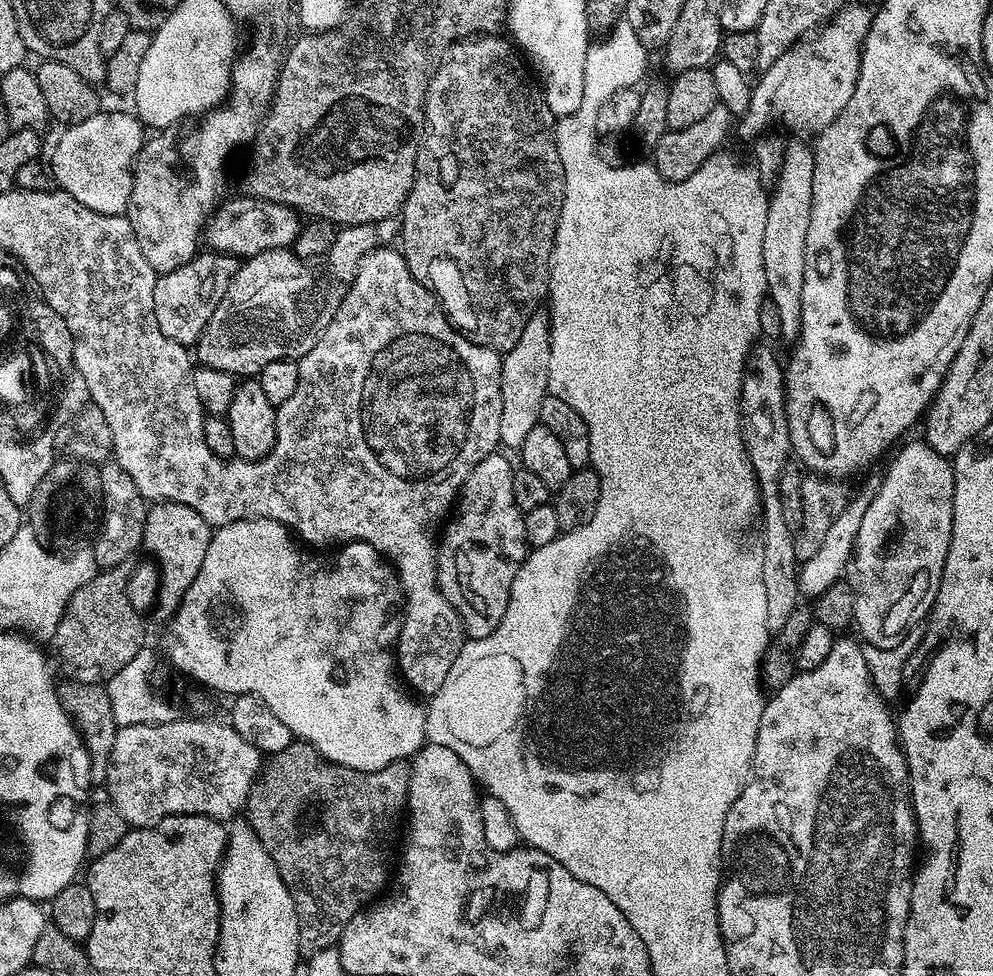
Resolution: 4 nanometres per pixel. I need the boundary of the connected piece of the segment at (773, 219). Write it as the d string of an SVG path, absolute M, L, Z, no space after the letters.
M789 143L781 172L771 189L766 214L766 234L762 237L762 266L766 270L766 296L778 310L782 337L795 341L800 334L802 316L802 282L806 278L806 230L810 230L810 210L814 198L813 145Z

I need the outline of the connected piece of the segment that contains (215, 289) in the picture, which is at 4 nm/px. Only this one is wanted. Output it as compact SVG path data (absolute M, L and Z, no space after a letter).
M198 254L189 264L178 266L178 270L157 275L154 318L158 318L158 330L162 330L166 338L174 338L174 342L185 346L195 345L206 322L210 322L210 314L214 314L218 302L224 296L226 280L219 276L219 272L219 266L210 257Z

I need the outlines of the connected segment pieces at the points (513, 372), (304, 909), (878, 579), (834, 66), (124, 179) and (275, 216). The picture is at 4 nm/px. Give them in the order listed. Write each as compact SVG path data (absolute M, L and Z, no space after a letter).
M537 314L526 322L518 342L509 352L503 353L500 361L502 378L502 422L500 423L500 442L506 449L519 450L526 434L540 423L540 407L544 397L549 395L548 371L550 370L550 330L549 317Z
M294 742L290 746L286 746L286 750L273 752L267 757L267 760L259 773L258 779L253 783L249 791L248 803L246 805L246 820L247 823L252 825L254 834L258 834L262 846L266 846L266 854L270 854L270 858L274 858L274 866L278 866L278 874L282 874L282 882L286 882L286 886L290 890L290 898L294 898L294 906L298 914L298 930L300 931L300 950L305 957L310 958L318 950L326 950L339 945L342 930L346 930L350 918L354 918L354 914L358 914L361 908L365 907L369 902L375 901L385 891L386 885L390 880L388 863L391 860L393 863L394 860L392 843L395 840L397 843L398 840L396 827L399 824L401 827L402 817L405 815L408 806L408 787L410 786L408 774L410 768L407 763L401 762L386 766L382 770L374 770L373 772L350 770L346 766L330 762L317 748L303 742Z
M916 438L913 444L908 444L892 461L888 464L888 469L882 472L880 486L877 488L870 506L866 506L866 515L862 517L862 526L858 526L856 535L856 549L852 552L850 567L846 573L846 583L852 587L854 594L854 628L860 631L859 639L870 647L896 647L905 634L927 617L932 611L932 604L936 601L938 586L942 582L942 570L946 566L946 554L950 550L950 538L952 537L952 527L954 526L954 464L949 457L938 454L925 444L923 439Z
M845 3L844 7L815 33L816 40L801 39L793 44L786 54L782 54L782 58L775 60L769 68L763 69L759 73L760 81L755 81L751 85L752 97L745 112L738 116L738 123L734 128L735 135L737 132L742 139L752 142L757 136L777 126L784 130L789 128L792 132L813 132L813 134L819 134L826 126L830 126L830 122L838 118L846 102L850 102L856 89L860 73L860 54L866 34L872 25L873 15L871 7L868 9L864 4Z
M101 110L86 118L86 122L69 124L52 148L50 163L59 191L98 214L122 216L128 211L132 166L146 139L145 125L128 112Z
M247 194L239 195L233 200L225 199L208 217L208 223L202 232L206 244L228 256L240 256L239 258L257 256L266 250L295 245L302 220L293 208L287 208L285 204L278 202L258 200Z

